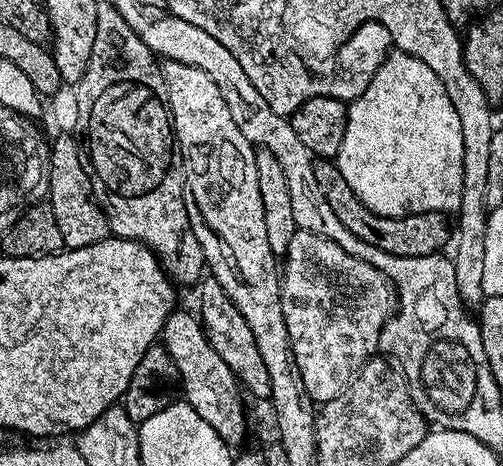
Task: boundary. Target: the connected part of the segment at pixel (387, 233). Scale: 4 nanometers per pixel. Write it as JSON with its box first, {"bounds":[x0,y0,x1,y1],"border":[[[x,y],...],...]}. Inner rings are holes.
{"bounds":[313,157,452,257],"border":[[[317,157],[313,161],[314,178],[317,179],[318,186],[323,191],[323,196],[330,202],[330,210],[338,217],[338,222],[346,230],[350,230],[355,237],[369,243],[376,249],[384,253],[394,254],[396,257],[426,257],[441,253],[444,246],[452,238],[452,229],[447,220],[445,211],[424,211],[413,212],[404,216],[382,216],[374,215],[365,206],[346,178],[342,177],[342,172],[338,170],[335,161],[327,157]]]}

